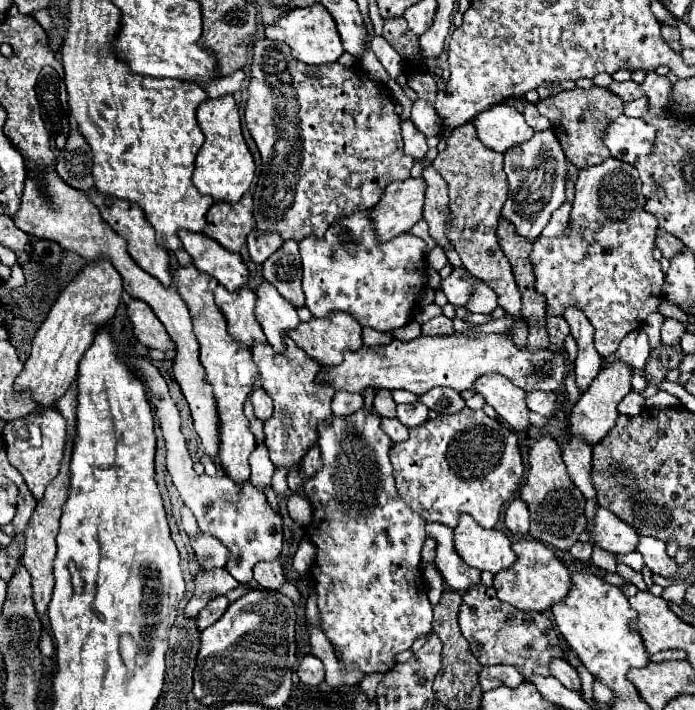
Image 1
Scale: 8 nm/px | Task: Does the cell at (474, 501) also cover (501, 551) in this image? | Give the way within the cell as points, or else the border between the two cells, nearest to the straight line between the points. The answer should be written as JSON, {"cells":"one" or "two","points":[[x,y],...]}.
{"cells":"two","points":[[453,529],[457,526],[457,521],[458,518],[461,516],[461,513],[466,513],[467,515],[474,517],[475,521],[485,529],[495,528]]}

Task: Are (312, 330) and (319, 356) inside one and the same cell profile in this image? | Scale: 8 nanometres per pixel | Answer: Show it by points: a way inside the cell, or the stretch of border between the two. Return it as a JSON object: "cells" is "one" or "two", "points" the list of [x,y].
{"cells":"one","points":[[319,343]]}

